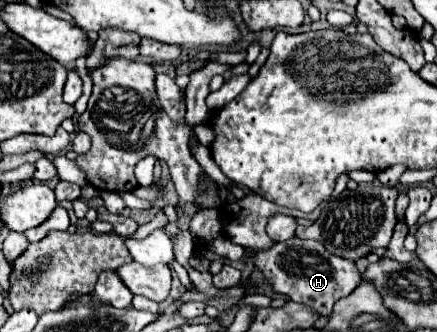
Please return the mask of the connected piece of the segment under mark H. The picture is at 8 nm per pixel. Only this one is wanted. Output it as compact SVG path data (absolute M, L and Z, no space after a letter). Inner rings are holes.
M295 236L291 240L273 244L269 250L257 252L253 258L275 292L289 296L293 302L311 306L321 316L327 316L333 310L333 304L339 298L349 296L361 282L361 274L351 260L333 256L317 240L301 240Z

